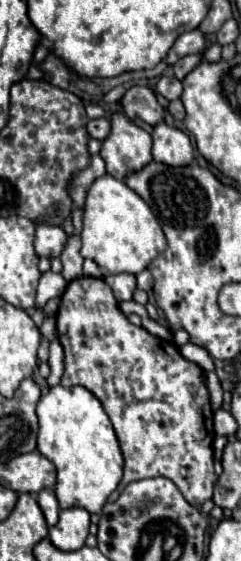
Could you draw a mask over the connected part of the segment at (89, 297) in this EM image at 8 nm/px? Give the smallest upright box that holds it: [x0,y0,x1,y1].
[56,277,216,507]

